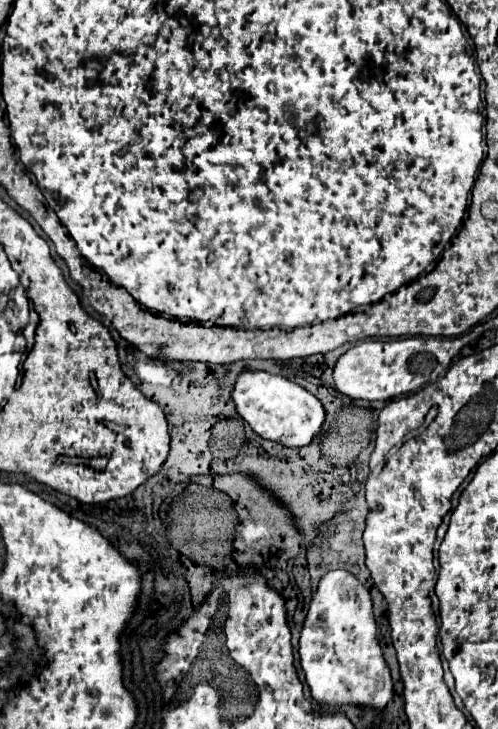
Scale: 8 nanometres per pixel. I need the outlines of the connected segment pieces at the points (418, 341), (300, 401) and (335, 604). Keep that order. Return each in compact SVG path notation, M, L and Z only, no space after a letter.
M412 336L412 338L402 338L402 340L364 340L358 342L356 346L352 346L348 352L344 352L336 366L334 366L334 382L336 388L354 398L354 400L390 400L402 394L410 394L410 392L418 392L422 386L436 382L442 374L446 374L452 358L468 344L468 340L464 336L458 338L422 338L422 336Z
M242 372L236 380L232 400L238 414L250 424L250 428L258 436L278 442L286 448L308 446L320 434L326 420L326 410L322 408L320 400L316 400L316 396L312 396L302 386L286 380L284 376L268 372Z
M332 570L320 580L302 626L298 652L310 694L320 706L354 704L382 712L394 696L394 680L376 638L370 590L346 570Z

